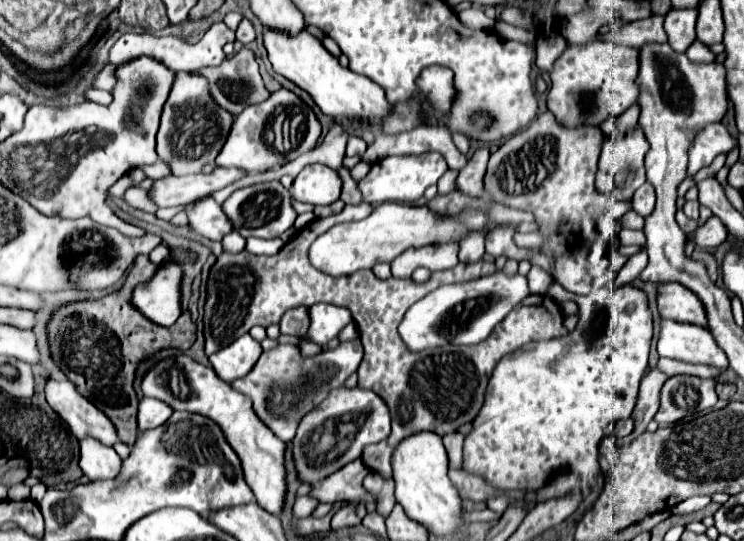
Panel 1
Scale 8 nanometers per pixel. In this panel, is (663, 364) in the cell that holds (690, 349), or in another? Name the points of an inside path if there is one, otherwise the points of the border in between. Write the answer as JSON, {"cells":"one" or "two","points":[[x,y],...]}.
{"cells":"two","points":[[660,358],[667,357],[670,359],[677,359],[678,361],[683,361],[686,363],[702,364],[703,366],[715,367],[715,370],[724,371]]}

